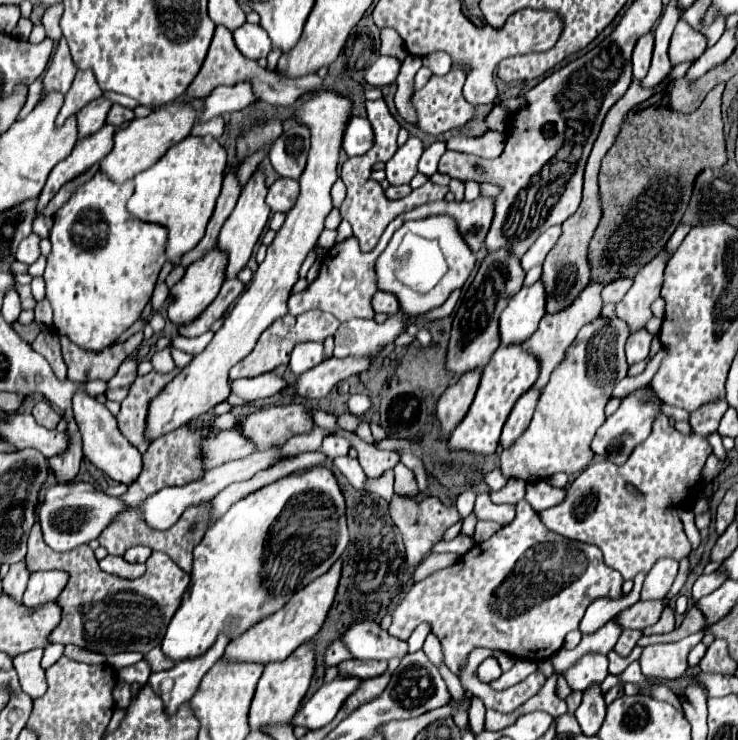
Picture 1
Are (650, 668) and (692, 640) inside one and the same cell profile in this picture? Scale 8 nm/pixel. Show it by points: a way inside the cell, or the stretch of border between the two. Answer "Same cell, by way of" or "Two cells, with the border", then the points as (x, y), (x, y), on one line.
Same cell, by way of (671, 653)

